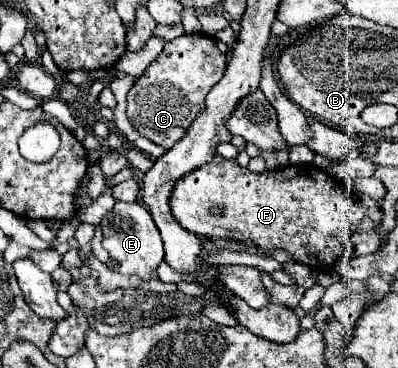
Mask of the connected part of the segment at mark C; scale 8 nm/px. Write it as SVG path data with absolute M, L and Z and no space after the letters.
M183 34L165 44L163 52L145 68L127 94L127 116L133 128L151 142L173 148L205 108L205 96L223 78L227 56L219 52L213 36Z

